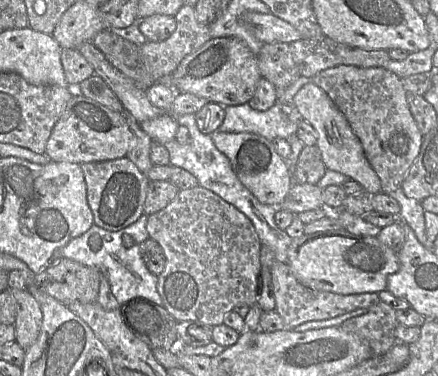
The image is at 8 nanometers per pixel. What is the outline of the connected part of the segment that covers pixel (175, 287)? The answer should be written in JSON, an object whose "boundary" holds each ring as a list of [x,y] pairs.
{"boundary":[[[200,185],[194,188],[180,190],[172,202],[164,209],[148,216],[146,225],[150,239],[155,240],[163,249],[166,258],[165,268],[158,276],[157,291],[163,301],[164,308],[174,317],[177,322],[199,321],[208,326],[221,325],[224,317],[238,306],[253,306],[257,303],[261,294],[261,241],[251,220],[236,207],[223,200],[220,196]]]}

